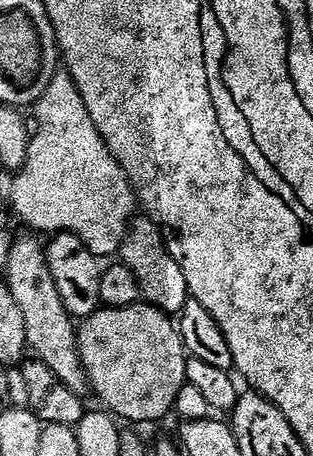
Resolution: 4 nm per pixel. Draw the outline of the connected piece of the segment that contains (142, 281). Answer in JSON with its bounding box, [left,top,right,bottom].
[119,217,189,317]

